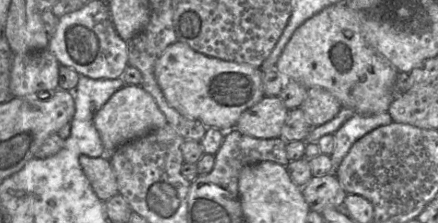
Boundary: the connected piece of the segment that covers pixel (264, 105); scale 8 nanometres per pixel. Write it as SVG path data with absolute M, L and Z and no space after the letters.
M265 96L240 115L235 129L254 138L279 138L288 111L277 96Z

